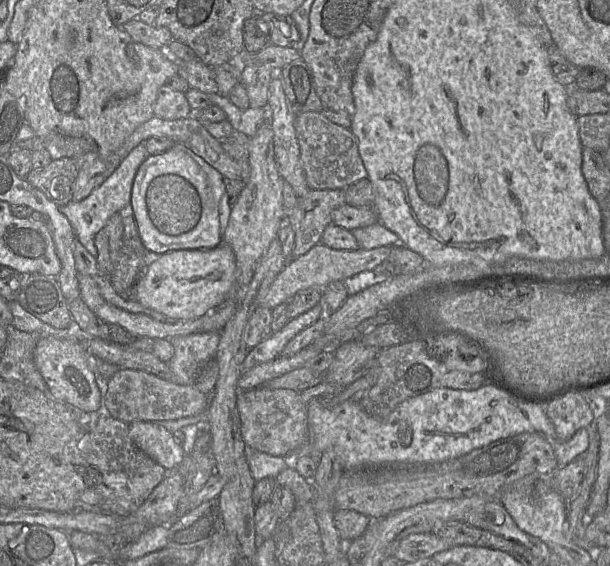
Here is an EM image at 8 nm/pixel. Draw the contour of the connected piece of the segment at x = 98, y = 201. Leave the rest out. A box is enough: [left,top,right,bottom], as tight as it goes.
[59,142,149,256]

